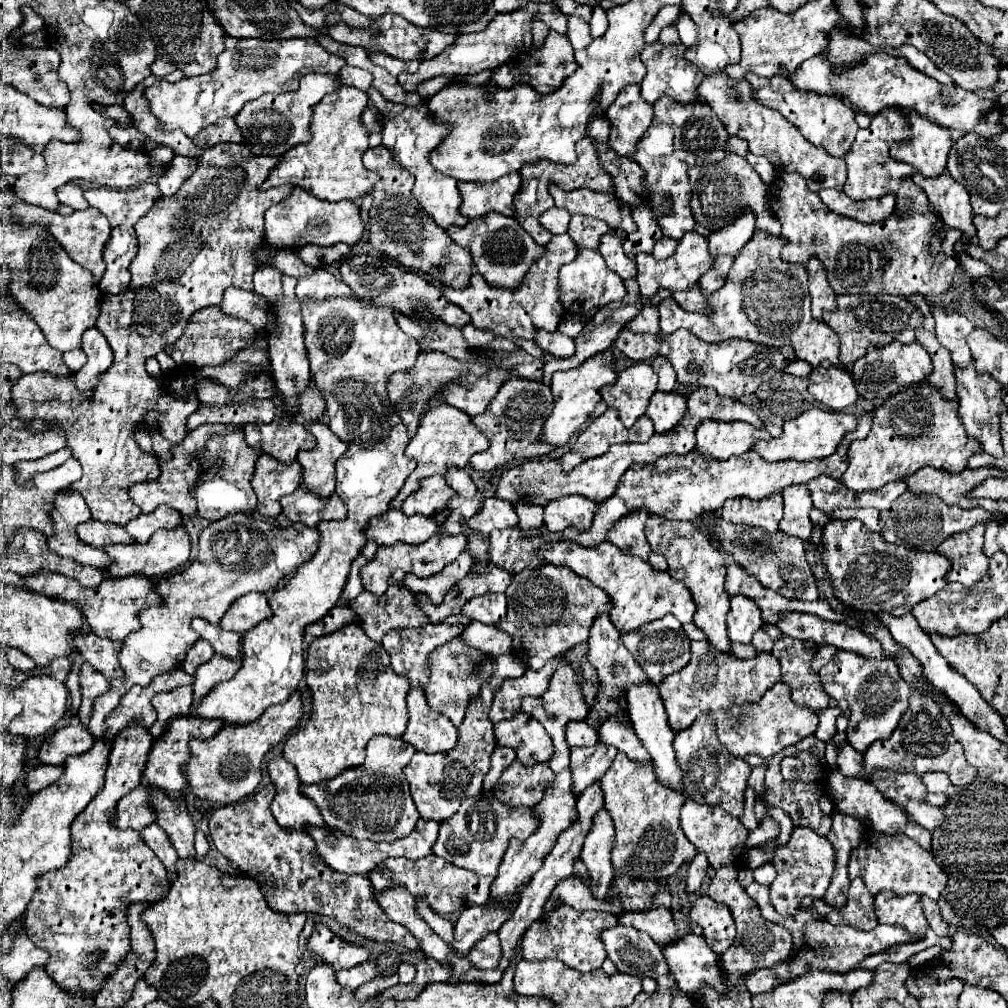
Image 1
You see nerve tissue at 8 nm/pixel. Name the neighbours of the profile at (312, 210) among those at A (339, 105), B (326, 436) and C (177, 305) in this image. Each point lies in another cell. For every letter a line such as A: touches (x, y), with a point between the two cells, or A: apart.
A: touches (323, 199)
B: apart
C: touches (265, 213)

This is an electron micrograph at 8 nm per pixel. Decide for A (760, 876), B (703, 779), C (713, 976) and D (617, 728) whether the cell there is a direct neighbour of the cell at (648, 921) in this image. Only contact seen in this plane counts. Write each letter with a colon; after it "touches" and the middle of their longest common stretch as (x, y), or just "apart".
A: apart
B: apart
C: touches (671, 943)
D: apart

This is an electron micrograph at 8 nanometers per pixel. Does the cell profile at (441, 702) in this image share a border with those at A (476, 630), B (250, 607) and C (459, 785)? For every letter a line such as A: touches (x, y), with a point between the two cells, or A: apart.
A: touches (475, 648)
B: apart
C: touches (479, 692)

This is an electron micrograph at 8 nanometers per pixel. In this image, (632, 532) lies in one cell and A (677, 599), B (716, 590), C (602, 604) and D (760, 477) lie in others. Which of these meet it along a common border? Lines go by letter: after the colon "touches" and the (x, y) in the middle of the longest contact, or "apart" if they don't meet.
A: touches (626, 552)
B: touches (645, 534)
C: apart
D: touches (624, 516)

